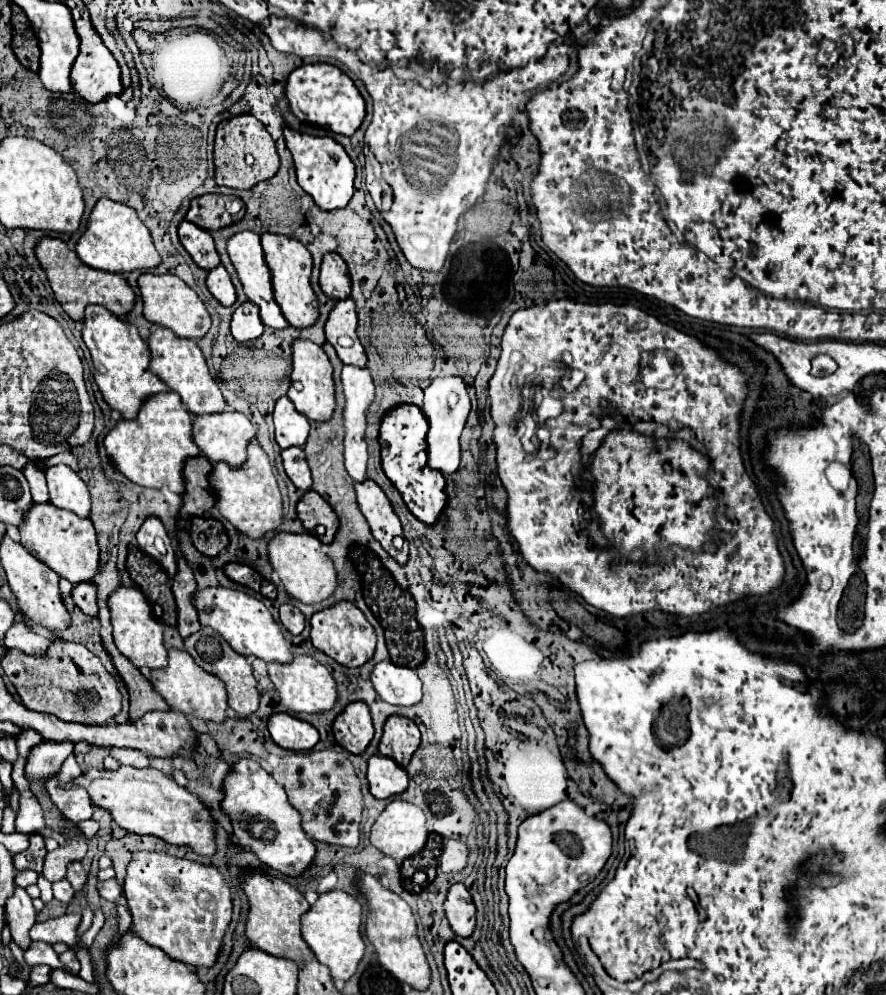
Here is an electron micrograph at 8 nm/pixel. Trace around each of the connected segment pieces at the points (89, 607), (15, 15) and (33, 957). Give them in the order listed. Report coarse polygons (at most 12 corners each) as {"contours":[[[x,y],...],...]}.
{"contours":[[[80,583],[72,591],[76,605],[90,617],[98,615],[96,585]],[[12,5],[18,61],[38,73],[40,47],[18,5]],[[34,941],[24,953],[30,967],[46,963],[72,973],[60,963],[50,943]]]}

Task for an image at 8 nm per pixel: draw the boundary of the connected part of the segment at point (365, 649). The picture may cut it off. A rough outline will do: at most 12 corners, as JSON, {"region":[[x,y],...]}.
{"region":[[348,601],[314,613],[312,645],[344,667],[372,659],[376,633]]}

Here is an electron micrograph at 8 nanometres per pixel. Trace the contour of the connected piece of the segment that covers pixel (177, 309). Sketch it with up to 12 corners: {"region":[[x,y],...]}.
{"region":[[176,275],[138,279],[144,317],[186,339],[212,319]]}

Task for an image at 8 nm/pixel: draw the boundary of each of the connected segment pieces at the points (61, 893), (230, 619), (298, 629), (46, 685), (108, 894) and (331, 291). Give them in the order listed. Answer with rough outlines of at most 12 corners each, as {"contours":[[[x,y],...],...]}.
{"contours":[[[66,878],[53,883],[54,898],[68,904],[74,890]],[[236,589],[194,597],[200,625],[240,655],[288,663],[268,607]],[[292,603],[280,605],[280,621],[292,635],[304,631],[304,615]],[[60,639],[2,667],[30,711],[106,725],[122,695],[102,661]],[[116,879],[100,881],[98,891],[104,899],[116,901],[122,893]],[[326,253],[320,287],[328,297],[350,297],[350,275],[338,253]]]}

